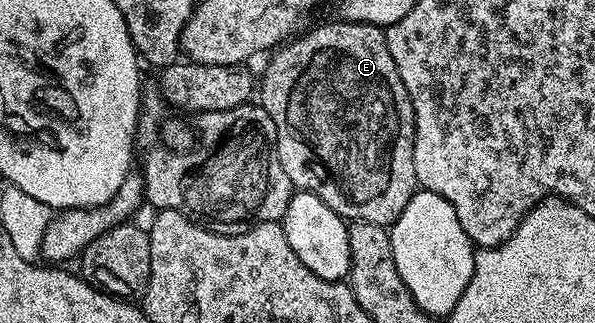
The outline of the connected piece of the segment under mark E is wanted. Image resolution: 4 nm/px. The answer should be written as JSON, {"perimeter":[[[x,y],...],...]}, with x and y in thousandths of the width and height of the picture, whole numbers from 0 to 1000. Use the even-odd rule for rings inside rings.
{"perimeter":[[[570,68],[545,71],[539,84],[514,99],[506,121],[492,118],[469,152],[459,155],[450,186],[450,211],[434,257],[434,319],[447,350],[454,350],[454,375],[461,375],[467,498],[472,502],[474,523],[491,563],[492,582],[523,591],[526,604],[548,622],[548,635],[555,635],[555,647],[561,647],[582,684],[607,678],[637,703],[652,703],[664,690],[676,647],[682,647],[689,610],[703,588],[696,536],[696,424],[699,421],[696,337],[682,288],[682,263],[676,263],[676,238],[669,238],[669,201],[662,201],[662,176],[655,176],[655,152],[649,152],[645,96],[625,71]]]}

